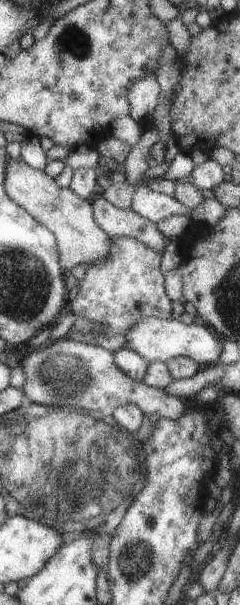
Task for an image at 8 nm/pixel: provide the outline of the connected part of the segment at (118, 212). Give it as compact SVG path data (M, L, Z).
M105 195L94 197L93 205L95 206L97 221L114 239L118 237L136 238L142 244L164 252L168 243L157 227L157 223L140 216L132 209L118 208Z

